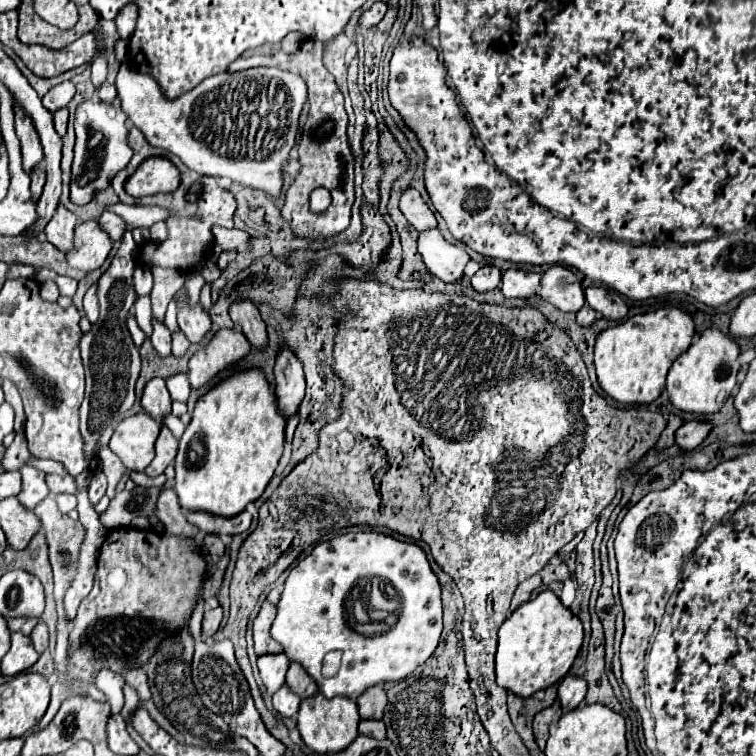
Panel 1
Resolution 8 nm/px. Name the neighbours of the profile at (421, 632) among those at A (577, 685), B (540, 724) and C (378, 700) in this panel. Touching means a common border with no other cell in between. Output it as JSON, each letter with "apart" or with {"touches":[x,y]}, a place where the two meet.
{"A":"apart","B":"apart","C":{"touches":[369,688]}}

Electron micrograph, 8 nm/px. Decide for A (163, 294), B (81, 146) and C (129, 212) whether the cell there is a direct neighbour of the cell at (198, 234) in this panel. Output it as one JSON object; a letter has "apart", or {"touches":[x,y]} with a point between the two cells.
{"A":{"touches":[168,267]},"B":{"touches":[130,159]},"C":{"touches":[148,205]}}

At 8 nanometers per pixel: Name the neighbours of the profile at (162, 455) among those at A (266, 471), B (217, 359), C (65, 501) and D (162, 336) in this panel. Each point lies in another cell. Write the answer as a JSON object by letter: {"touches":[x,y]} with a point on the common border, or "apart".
{"A":{"touches":[177,449]},"B":"apart","C":"apart","D":"apart"}

